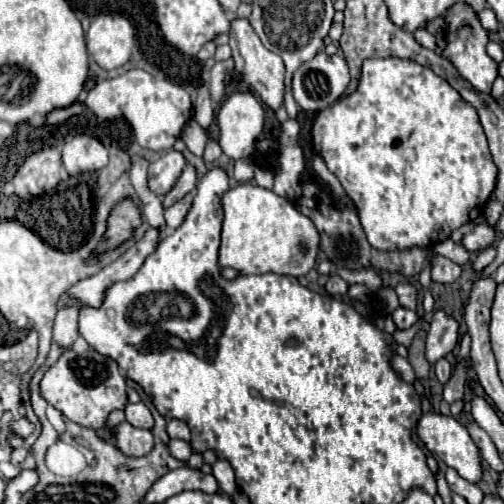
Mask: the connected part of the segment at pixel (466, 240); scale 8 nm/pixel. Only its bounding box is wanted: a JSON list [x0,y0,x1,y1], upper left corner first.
[461,225,495,251]

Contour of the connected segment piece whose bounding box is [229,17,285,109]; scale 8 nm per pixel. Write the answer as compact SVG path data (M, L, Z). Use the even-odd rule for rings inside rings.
M239 17L239 19L231 19L231 29L229 29L229 47L233 51L233 59L235 59L235 69L243 75L245 83L249 83L259 97L263 99L263 103L267 103L271 109L277 109L283 105L283 93L285 93L285 85L283 85L283 77L285 77L285 67L279 55L271 53L261 39L257 37L257 33L253 31L249 19Z

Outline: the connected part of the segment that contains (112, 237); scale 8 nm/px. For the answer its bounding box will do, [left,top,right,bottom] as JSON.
[105,199,141,247]

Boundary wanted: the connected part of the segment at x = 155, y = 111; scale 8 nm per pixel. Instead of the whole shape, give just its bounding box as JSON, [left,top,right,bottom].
[85,69,191,151]

